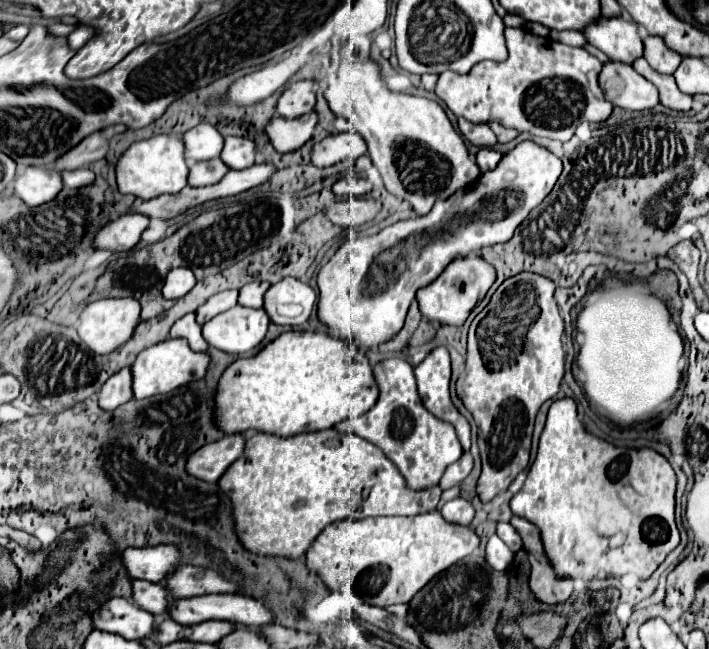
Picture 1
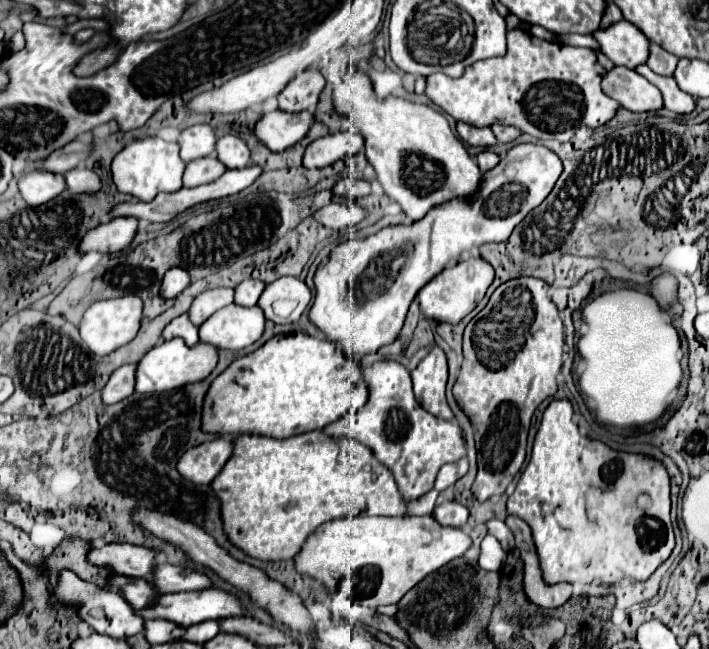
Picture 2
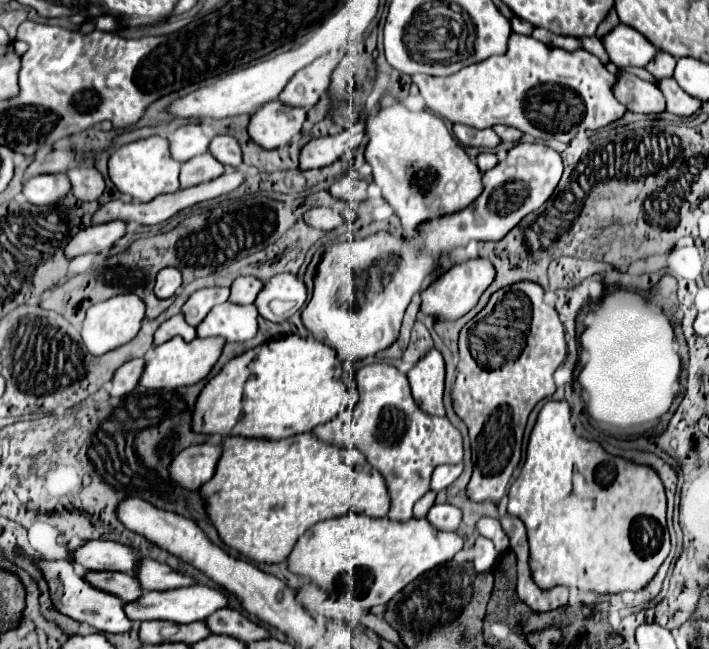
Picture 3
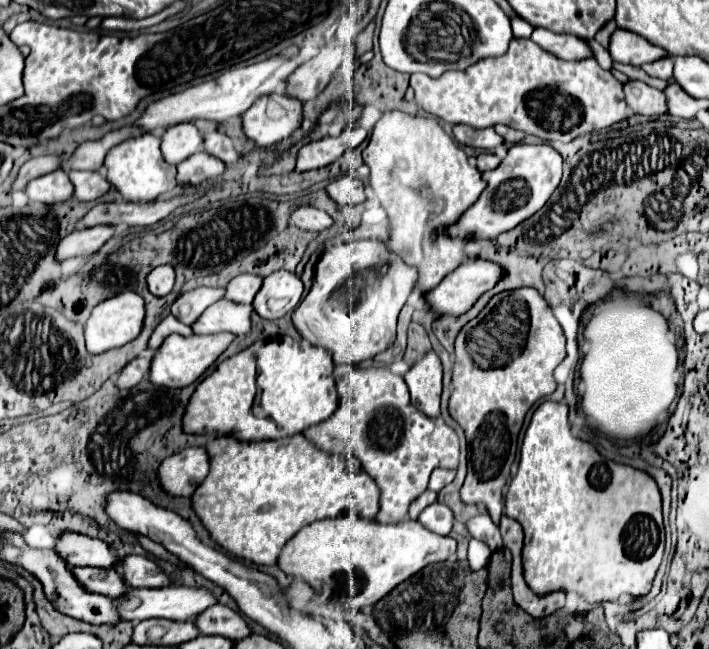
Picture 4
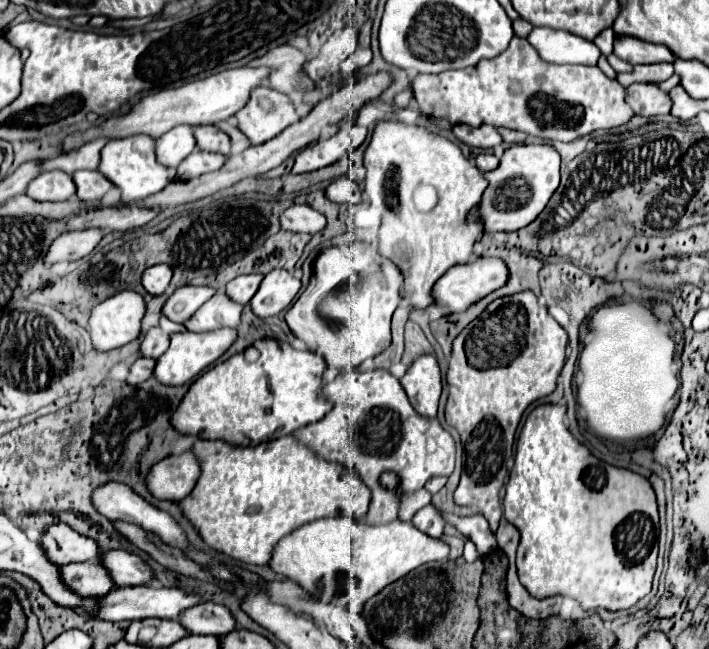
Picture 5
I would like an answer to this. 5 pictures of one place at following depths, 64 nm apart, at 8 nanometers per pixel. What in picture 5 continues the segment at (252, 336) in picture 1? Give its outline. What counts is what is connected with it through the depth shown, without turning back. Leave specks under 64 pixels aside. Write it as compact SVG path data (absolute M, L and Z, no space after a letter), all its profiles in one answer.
M218 290L210 300L206 300L186 322L184 326L190 332L210 332L216 328L238 328L242 306L232 302L224 290Z

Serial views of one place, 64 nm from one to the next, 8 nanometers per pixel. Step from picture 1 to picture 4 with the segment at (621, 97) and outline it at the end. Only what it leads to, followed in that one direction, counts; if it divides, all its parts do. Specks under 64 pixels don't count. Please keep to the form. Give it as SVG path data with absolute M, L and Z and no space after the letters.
M630 80L624 84L626 104L634 114L642 116L660 116L668 112L666 96L662 90L656 90L640 80Z

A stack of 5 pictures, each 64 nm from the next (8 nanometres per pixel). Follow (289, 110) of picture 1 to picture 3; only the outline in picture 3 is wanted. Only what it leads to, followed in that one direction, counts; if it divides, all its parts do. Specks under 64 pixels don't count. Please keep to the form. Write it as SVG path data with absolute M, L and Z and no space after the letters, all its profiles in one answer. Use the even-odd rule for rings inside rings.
M328 52L316 58L306 68L298 70L286 88L280 92L278 100L282 100L288 106L302 106L310 108L318 102L318 98L328 90L330 86L330 74L338 66L342 56L338 52ZM316 96L316 100L314 100Z

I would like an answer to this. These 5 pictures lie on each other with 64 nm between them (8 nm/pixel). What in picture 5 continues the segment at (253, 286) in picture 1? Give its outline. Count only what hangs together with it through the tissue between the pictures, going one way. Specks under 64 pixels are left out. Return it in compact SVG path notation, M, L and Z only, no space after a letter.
M246 274L246 276L238 276L232 282L226 284L226 294L238 302L238 304L248 304L250 298L254 296L254 292L258 290L260 282L262 282L262 274Z

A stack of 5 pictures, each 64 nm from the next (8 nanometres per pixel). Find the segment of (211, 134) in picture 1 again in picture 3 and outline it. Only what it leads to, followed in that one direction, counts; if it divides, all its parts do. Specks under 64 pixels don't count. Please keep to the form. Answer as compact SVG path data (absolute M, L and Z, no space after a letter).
M186 124L180 126L178 130L174 130L168 136L168 144L170 144L170 154L174 160L186 162L192 156L204 154L208 150L208 136L202 132L202 126L198 124Z

